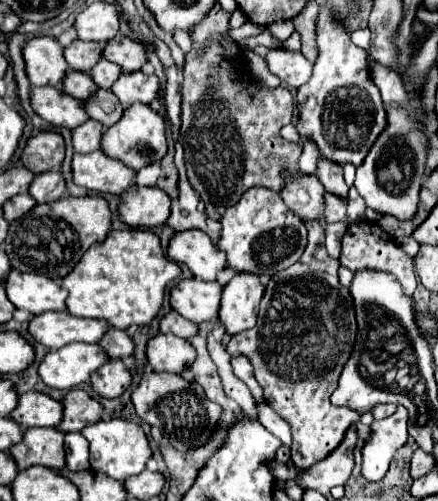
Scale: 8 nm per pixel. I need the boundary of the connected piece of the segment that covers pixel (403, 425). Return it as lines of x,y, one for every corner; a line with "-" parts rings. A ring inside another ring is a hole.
397,406
397,412
389,418
375,420
371,424
371,438
363,448
363,476
371,482
377,482
385,476
389,462
397,448
407,440
407,410

